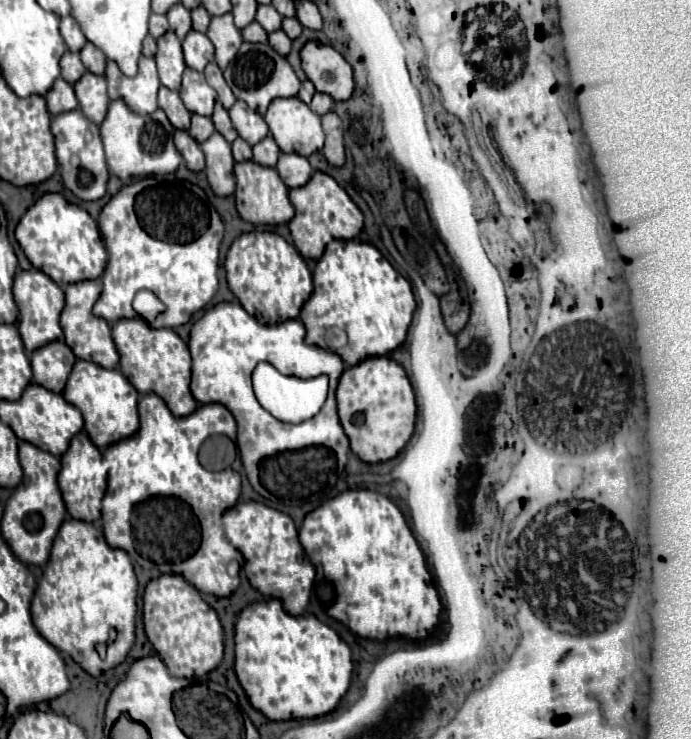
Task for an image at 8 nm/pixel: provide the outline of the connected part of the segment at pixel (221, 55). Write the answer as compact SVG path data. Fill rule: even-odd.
M225 13L221 17L213 17L207 29L207 37L215 47L215 63L225 69L243 43L239 29L233 25L233 15Z

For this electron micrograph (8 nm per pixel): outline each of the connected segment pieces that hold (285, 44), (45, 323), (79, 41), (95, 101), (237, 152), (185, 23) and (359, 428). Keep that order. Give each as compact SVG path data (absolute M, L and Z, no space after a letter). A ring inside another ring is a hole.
M273 31L273 33L269 33L269 45L271 45L277 53L281 53L283 57L289 55L289 51L291 51L291 39L285 37L283 31Z
M31 269L31 271L19 271L15 275L15 283L13 283L13 295L15 295L15 303L19 309L19 333L23 339L23 345L27 349L27 353L39 349L41 345L47 345L49 341L61 339L63 329L59 323L59 315L63 311L63 303L65 303L65 295L63 289L45 273Z
M67 15L67 17L61 17L61 25L59 25L59 33L63 37L63 41L67 43L69 51L77 53L85 43L87 43L87 37L83 35L83 31L79 29L79 23Z
M85 73L81 77L81 81L77 81L73 85L77 101L79 101L79 109L93 121L93 123L101 123L105 119L107 107L109 107L109 97L107 97L107 81L101 75L93 75L93 73Z
M237 137L231 145L233 145L233 159L235 161L249 161L253 157L251 145L247 141L243 141L241 137Z
M173 5L169 11L167 11L167 19L169 19L169 27L173 33L177 33L179 39L183 39L189 31L191 31L191 13L181 5Z
M389 355L367 357L347 367L337 383L339 421L351 441L351 451L365 463L393 459L409 441L415 429L415 395L405 369Z

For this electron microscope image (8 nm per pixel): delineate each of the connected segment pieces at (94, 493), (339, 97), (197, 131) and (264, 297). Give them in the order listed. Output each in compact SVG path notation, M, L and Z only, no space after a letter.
M79 431L71 439L69 449L61 455L61 471L59 471L57 483L59 483L59 489L61 489L63 501L67 501L65 503L67 513L73 519L81 519L81 521L93 523L93 521L97 521L101 517L101 497L105 493L109 467L111 467L111 463L107 463L103 459L103 453L105 451L97 449L89 441L89 437L87 437L85 431Z
M309 41L301 49L301 67L313 81L315 89L331 95L335 101L345 101L353 93L351 65L329 45Z
M193 115L193 117L191 117L189 135L191 135L197 143L203 143L205 139L209 139L213 131L215 131L215 127L213 127L213 121L211 121L209 117L203 117L203 115Z
M251 231L239 235L227 251L225 273L229 289L241 301L245 311L265 325L299 317L303 303L313 291L311 271L307 269L299 251L281 235L269 231Z

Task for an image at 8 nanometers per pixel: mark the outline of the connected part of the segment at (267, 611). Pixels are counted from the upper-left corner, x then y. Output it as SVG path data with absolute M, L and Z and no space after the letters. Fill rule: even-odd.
M267 599L247 605L235 623L235 673L249 695L251 705L261 711L271 721L289 719L313 719L331 713L339 699L349 687L349 677L353 671L351 651L347 643L325 623L313 615L293 617L289 615L281 601Z

